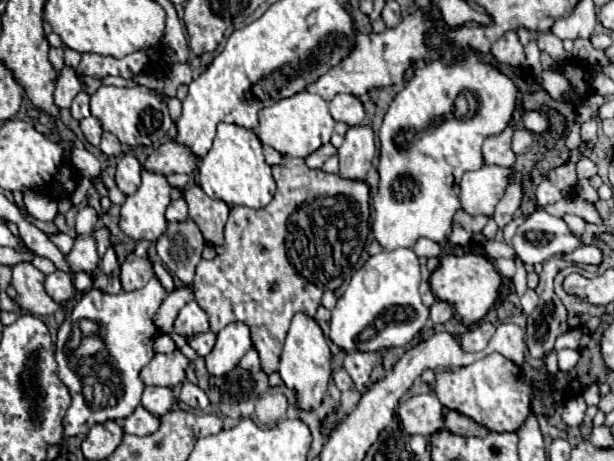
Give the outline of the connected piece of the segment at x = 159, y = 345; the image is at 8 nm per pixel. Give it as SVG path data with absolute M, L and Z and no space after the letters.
M160 333L154 341L154 349L158 353L166 353L166 351L174 351L174 341L172 341L172 333Z

